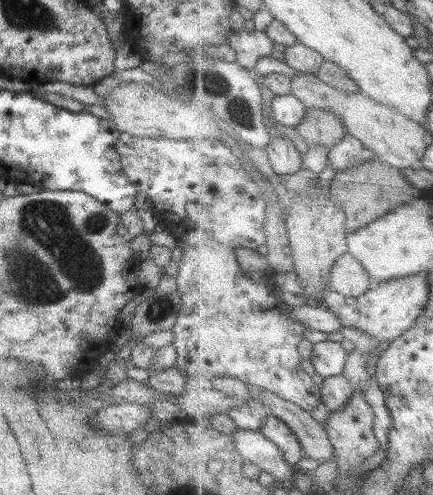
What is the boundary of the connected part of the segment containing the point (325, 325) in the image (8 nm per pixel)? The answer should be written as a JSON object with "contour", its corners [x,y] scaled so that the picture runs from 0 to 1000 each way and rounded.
{"contour":[[[711,612],[695,618],[677,618],[677,640],[697,648],[714,665],[748,669],[755,675],[769,669],[788,669],[792,653],[781,634],[751,614]]]}

